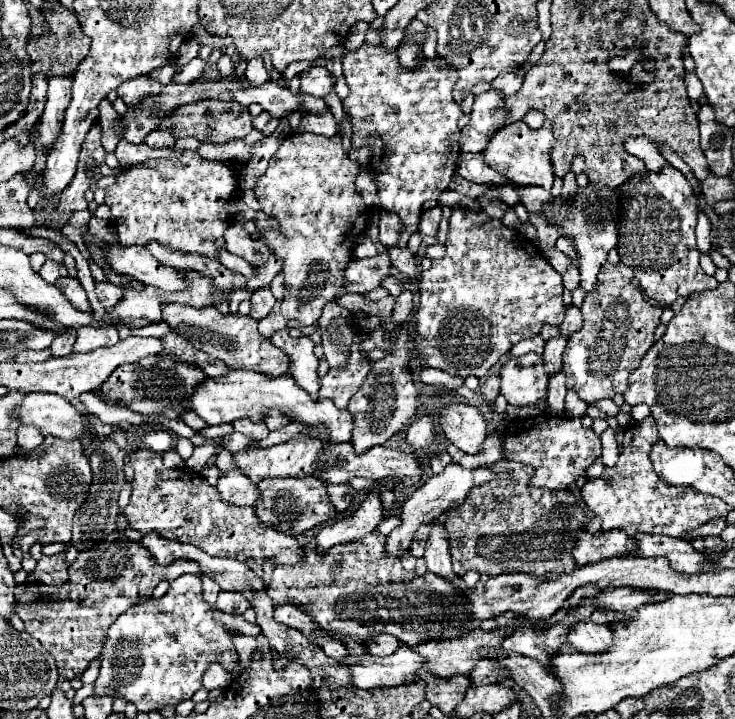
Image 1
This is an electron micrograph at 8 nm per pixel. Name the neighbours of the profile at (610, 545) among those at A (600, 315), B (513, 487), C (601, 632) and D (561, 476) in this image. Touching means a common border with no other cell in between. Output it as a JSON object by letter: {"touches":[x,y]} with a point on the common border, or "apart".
{"A":"apart","B":{"touches":[573,545]},"C":"apart","D":"apart"}

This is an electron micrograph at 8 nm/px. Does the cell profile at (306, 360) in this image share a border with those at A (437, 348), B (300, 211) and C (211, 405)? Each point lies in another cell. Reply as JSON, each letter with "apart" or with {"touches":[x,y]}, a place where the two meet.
{"A":"apart","B":{"touches":[276,332]},"C":{"touches":[301,388]}}

